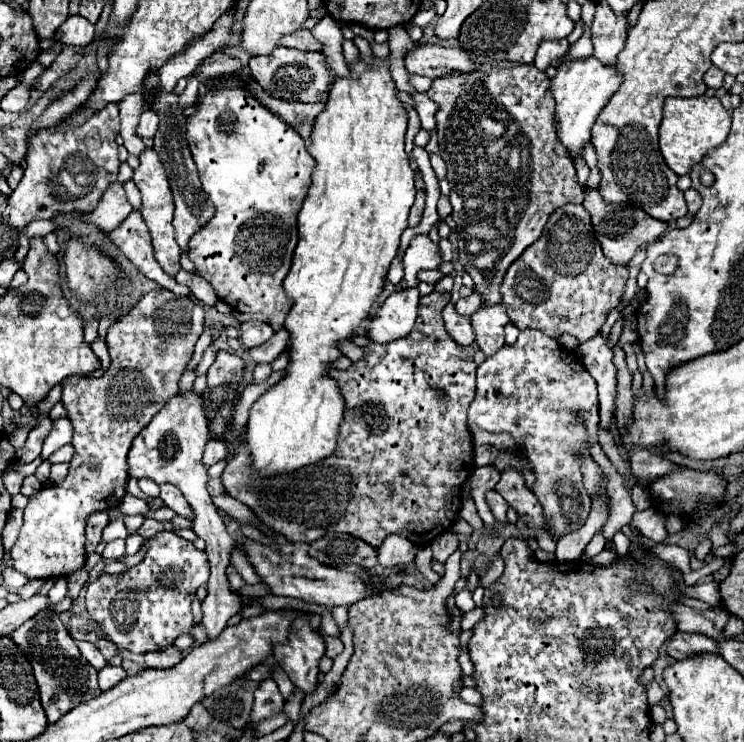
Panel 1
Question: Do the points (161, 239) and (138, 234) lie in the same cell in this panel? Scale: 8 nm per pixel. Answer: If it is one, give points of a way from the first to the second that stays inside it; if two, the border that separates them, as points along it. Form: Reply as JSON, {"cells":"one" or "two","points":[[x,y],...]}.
{"cells":"two","points":[[141,211],[142,218],[150,231],[151,243],[158,264],[160,264],[168,276],[175,278]]}

